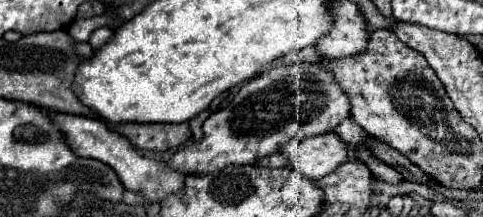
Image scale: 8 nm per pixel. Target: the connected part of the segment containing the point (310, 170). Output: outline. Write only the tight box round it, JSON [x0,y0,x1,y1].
[284,132,348,180]

